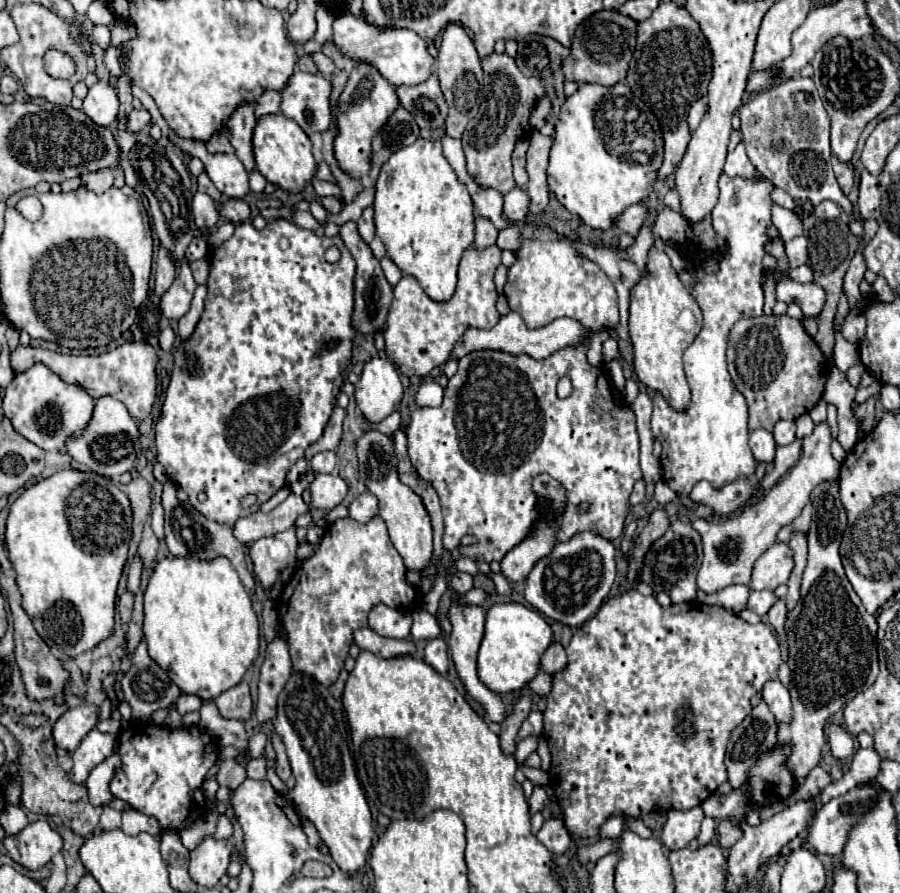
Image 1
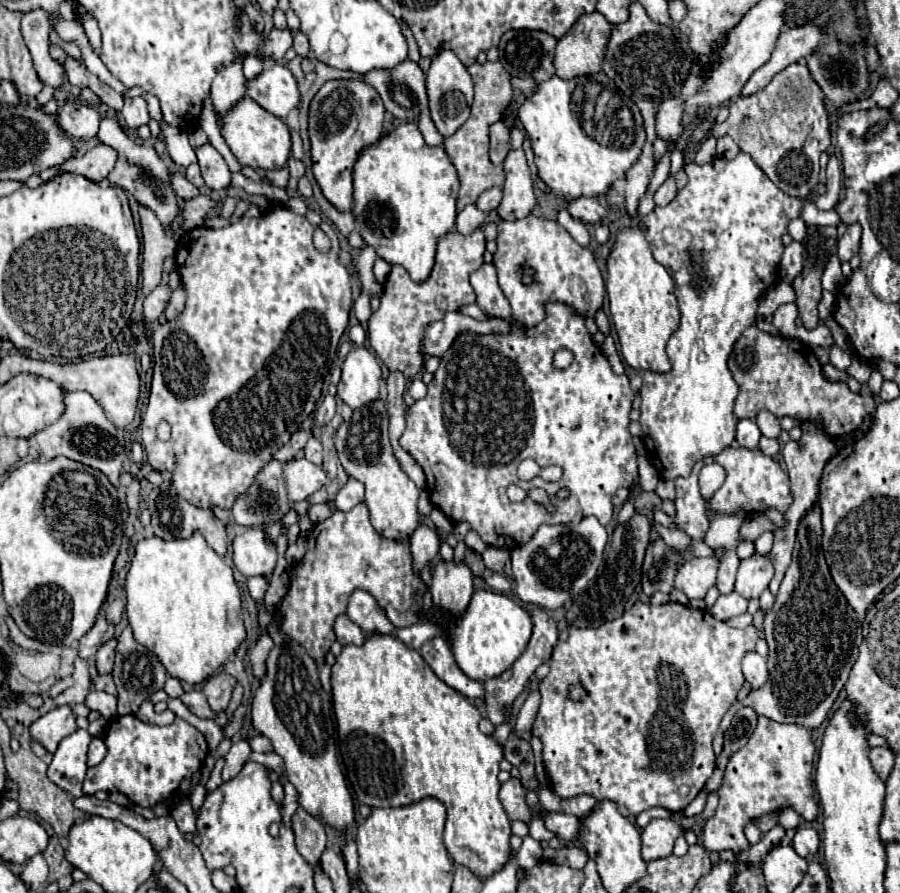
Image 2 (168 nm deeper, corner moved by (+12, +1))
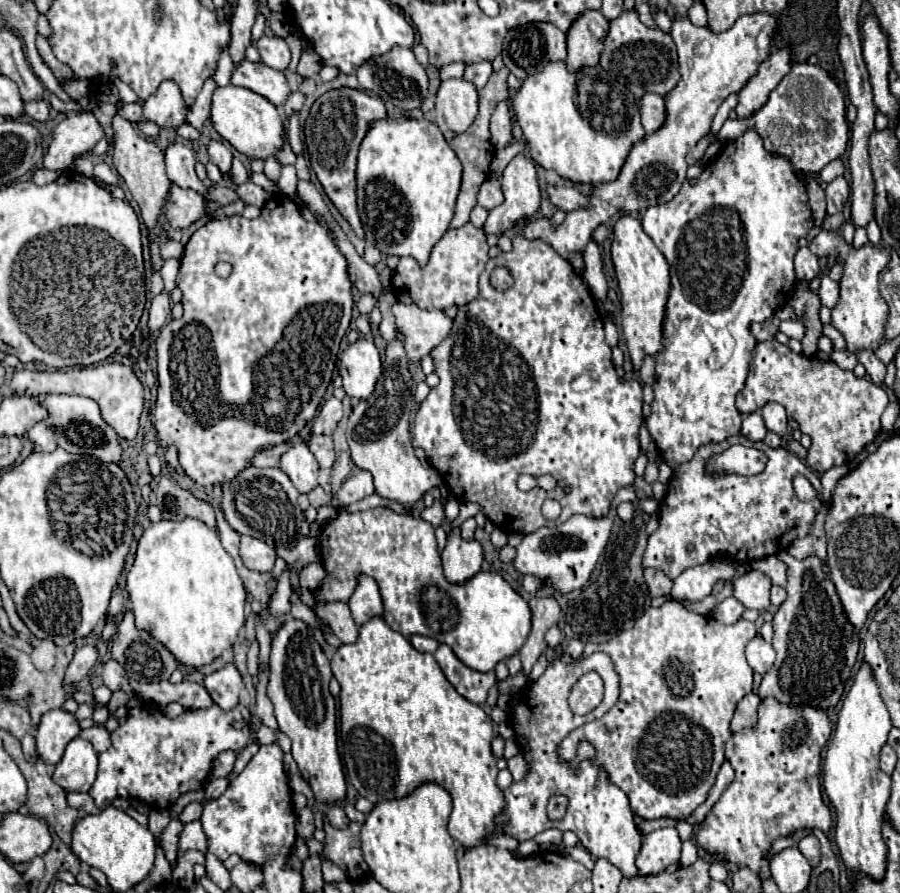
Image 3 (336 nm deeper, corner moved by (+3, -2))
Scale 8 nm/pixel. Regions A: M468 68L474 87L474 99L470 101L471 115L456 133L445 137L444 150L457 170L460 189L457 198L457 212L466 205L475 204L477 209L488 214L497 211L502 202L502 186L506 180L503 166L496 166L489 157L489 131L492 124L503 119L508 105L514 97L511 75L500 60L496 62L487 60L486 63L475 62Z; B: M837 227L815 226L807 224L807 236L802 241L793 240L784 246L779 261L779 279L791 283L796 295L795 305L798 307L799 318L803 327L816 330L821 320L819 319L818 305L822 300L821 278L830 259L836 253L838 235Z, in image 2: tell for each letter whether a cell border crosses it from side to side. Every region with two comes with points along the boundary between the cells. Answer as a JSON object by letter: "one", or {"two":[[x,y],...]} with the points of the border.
{"A":{"two":[[501,188],[499,186],[487,188],[477,197],[475,204]]},"B":{"two":[[802,241],[804,262],[791,282]]}}

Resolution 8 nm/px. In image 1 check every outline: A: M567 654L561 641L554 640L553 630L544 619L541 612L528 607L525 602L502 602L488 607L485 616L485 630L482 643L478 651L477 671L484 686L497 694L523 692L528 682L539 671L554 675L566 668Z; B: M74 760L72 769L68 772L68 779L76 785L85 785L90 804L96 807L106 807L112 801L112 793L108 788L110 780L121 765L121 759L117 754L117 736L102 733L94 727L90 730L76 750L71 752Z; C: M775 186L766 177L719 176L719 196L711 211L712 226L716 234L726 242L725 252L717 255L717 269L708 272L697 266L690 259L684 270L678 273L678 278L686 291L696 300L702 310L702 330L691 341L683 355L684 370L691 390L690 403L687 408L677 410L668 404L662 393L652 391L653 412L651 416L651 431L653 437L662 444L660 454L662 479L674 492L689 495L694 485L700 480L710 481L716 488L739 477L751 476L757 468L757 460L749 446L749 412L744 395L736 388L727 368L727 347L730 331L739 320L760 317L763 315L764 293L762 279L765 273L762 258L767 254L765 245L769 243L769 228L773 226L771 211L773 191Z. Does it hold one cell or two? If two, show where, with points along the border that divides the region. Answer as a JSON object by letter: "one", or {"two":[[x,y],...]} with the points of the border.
{"A":{"two":[[553,639],[539,657],[539,670]]},"B":{"two":[[116,752],[111,752],[87,776],[85,784]]},"C":"one"}

